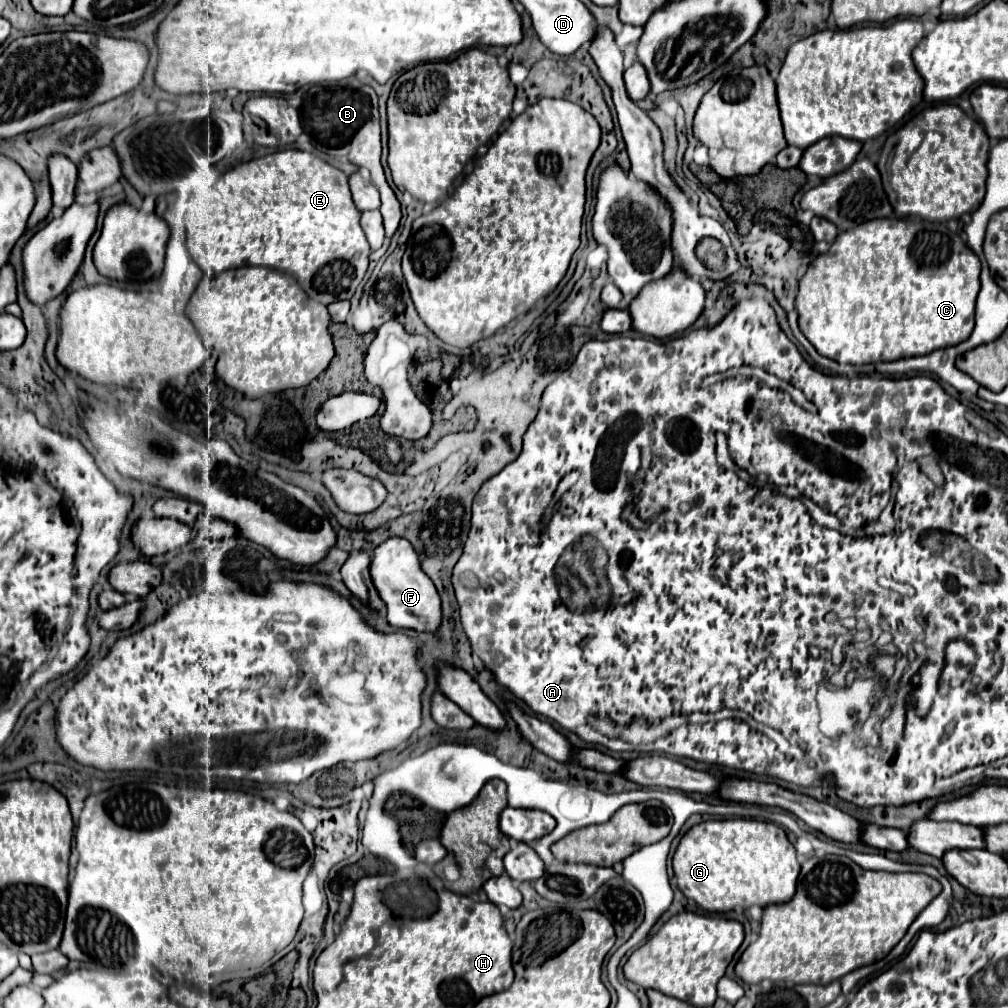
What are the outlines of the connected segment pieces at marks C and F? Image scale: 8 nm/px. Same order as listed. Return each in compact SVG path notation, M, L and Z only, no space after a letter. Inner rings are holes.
M888 217L888 219L872 219L872 221L866 221L864 225L856 225L856 229L850 229L850 231L844 231L836 237L836 241L832 243L830 251L818 255L810 265L808 265L808 271L806 275L800 279L798 283L798 295L796 295L796 311L798 311L798 325L800 325L800 331L804 333L804 337L816 347L816 351L828 359L834 359L838 363L850 363L850 365L864 365L864 363L876 363L876 361L892 361L892 359L902 359L902 357L912 357L912 355L926 355L934 349L940 349L940 347L950 347L950 345L956 345L956 343L962 343L964 339L970 337L972 329L974 329L974 307L976 307L976 295L980 291L980 259L972 253L972 249L966 247L966 243L956 235L952 233L944 223L938 223L938 221L918 221L914 223L912 219L900 219L900 217Z
M392 537L378 545L378 549L374 549L370 575L380 597L388 607L386 619L392 627L412 629L418 633L432 633L434 637L438 635L442 623L442 601L438 589L432 585L432 579L424 573L424 569L420 569L416 551L406 539Z

